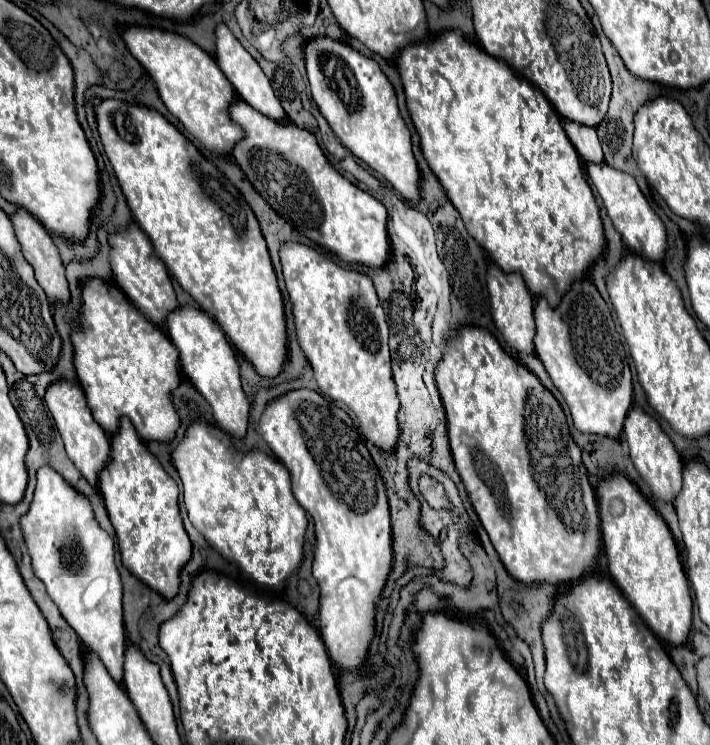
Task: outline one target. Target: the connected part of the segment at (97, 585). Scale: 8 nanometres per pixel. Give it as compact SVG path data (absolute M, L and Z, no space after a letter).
M41 466L37 470L35 496L29 512L21 518L21 528L33 560L33 570L37 578L43 580L47 594L53 598L63 618L77 632L81 642L101 658L111 678L119 684L123 680L123 654L127 644L125 628L123 628L123 608L121 608L123 586L115 566L113 540L95 520L89 500L83 494L79 494L75 488L71 488L57 470L53 470L51 466Z

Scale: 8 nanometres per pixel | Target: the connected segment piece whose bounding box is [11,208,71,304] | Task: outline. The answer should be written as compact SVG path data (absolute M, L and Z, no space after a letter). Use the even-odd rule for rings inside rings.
M19 208L13 216L11 216L11 222L13 222L13 228L15 228L15 234L19 238L19 244L21 244L21 250L23 250L23 256L25 260L33 266L35 270L35 278L39 282L39 286L45 290L47 298L55 304L55 302L61 302L61 304L69 304L71 296L69 296L69 286L67 286L67 278L65 278L65 266L61 262L61 256L57 252L57 246L53 244L49 232L43 228L43 224L39 220L35 220L27 210Z

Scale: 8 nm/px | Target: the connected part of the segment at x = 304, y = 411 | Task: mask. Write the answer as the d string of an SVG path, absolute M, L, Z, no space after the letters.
M299 388L299 390L291 390L279 398L275 398L273 402L269 402L261 414L261 436L263 440L269 444L269 448L273 450L273 454L285 464L285 468L289 470L291 474L291 490L297 498L297 502L311 514L313 518L313 524L315 524L315 538L317 538L317 544L315 544L315 560L313 560L313 576L319 584L319 626L321 626L321 638L327 646L327 652L329 652L329 658L333 660L333 664L339 668L339 670L355 670L355 668L361 668L365 662L367 662L367 652L369 652L369 642L373 638L373 630L375 630L375 604L383 592L383 586L387 582L387 576L391 572L391 564L393 564L393 548L391 548L391 516L389 516L389 504L387 504L387 494L385 494L385 486L383 486L383 480L373 464L373 458L365 446L365 440L363 436L359 434L359 430L355 428L353 420L349 418L349 414L337 406L335 402L329 402L329 400L321 400L321 394L315 392L315 390L309 390L309 388Z

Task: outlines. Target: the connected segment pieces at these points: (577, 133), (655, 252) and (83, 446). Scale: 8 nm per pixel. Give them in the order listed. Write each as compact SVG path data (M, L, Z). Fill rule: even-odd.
M569 120L563 124L563 128L565 128L569 140L573 142L575 150L579 152L579 156L585 162L603 162L603 150L601 150L595 128L589 128L589 126L583 126L577 122L569 122Z
M587 164L587 174L595 186L595 190L599 192L605 210L615 226L615 230L621 234L623 242L635 250L641 258L653 260L653 262L661 262L667 250L667 234L665 234L665 226L661 222L661 218L653 212L653 208L649 206L649 202L645 200L643 192L639 190L635 178L631 174L625 174L621 170L615 170L611 166L603 164Z
M67 380L53 382L45 392L45 404L49 406L49 412L55 418L69 460L77 466L77 470L91 486L97 486L97 476L103 470L103 466L109 462L109 440L103 428L91 416L83 388L79 386L79 382L67 382Z

